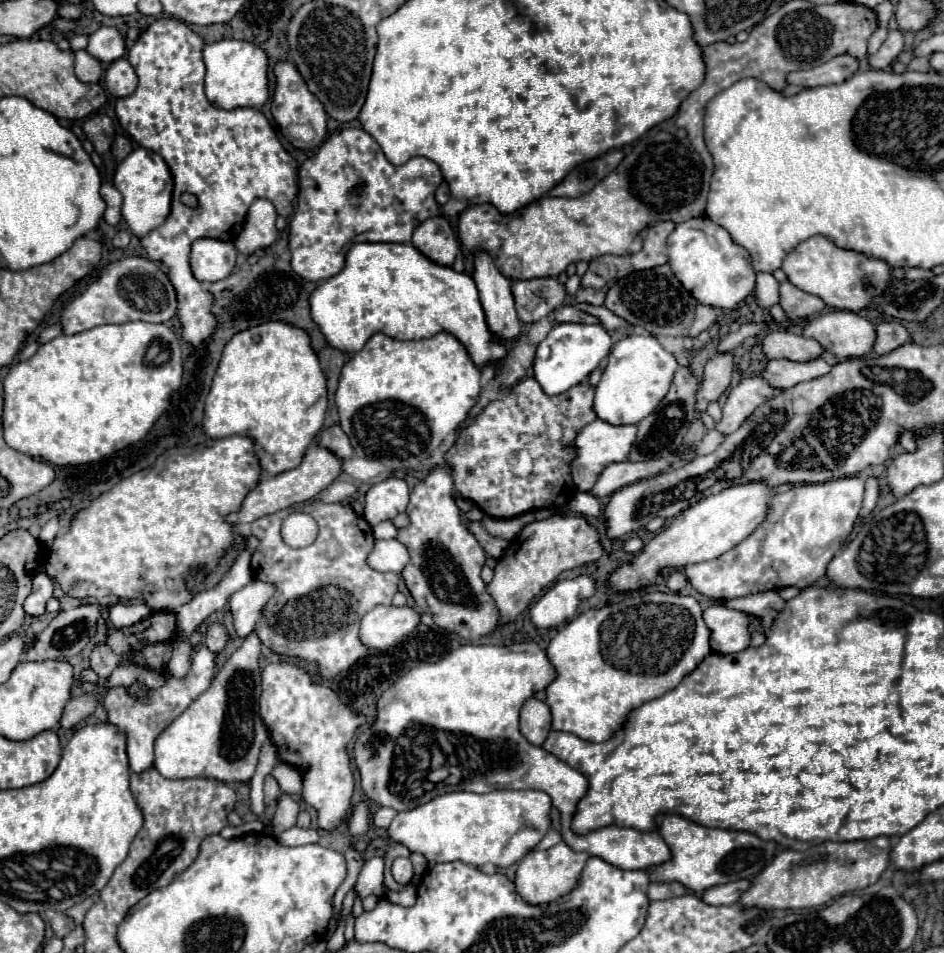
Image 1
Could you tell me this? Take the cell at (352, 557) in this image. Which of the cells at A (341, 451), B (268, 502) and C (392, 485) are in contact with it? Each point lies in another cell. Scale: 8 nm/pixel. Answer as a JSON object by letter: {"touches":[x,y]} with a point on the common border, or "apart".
{"A":"apart","B":{"touches":[280,510]},"C":{"touches":[366,521]}}

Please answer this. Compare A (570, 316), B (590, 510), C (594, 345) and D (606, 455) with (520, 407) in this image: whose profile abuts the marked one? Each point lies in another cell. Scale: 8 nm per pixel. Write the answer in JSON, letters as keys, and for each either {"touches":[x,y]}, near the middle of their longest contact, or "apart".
{"A":"apart","B":{"touches":[572,497]},"C":{"touches":[555,394]},"D":{"touches":[574,453]}}

